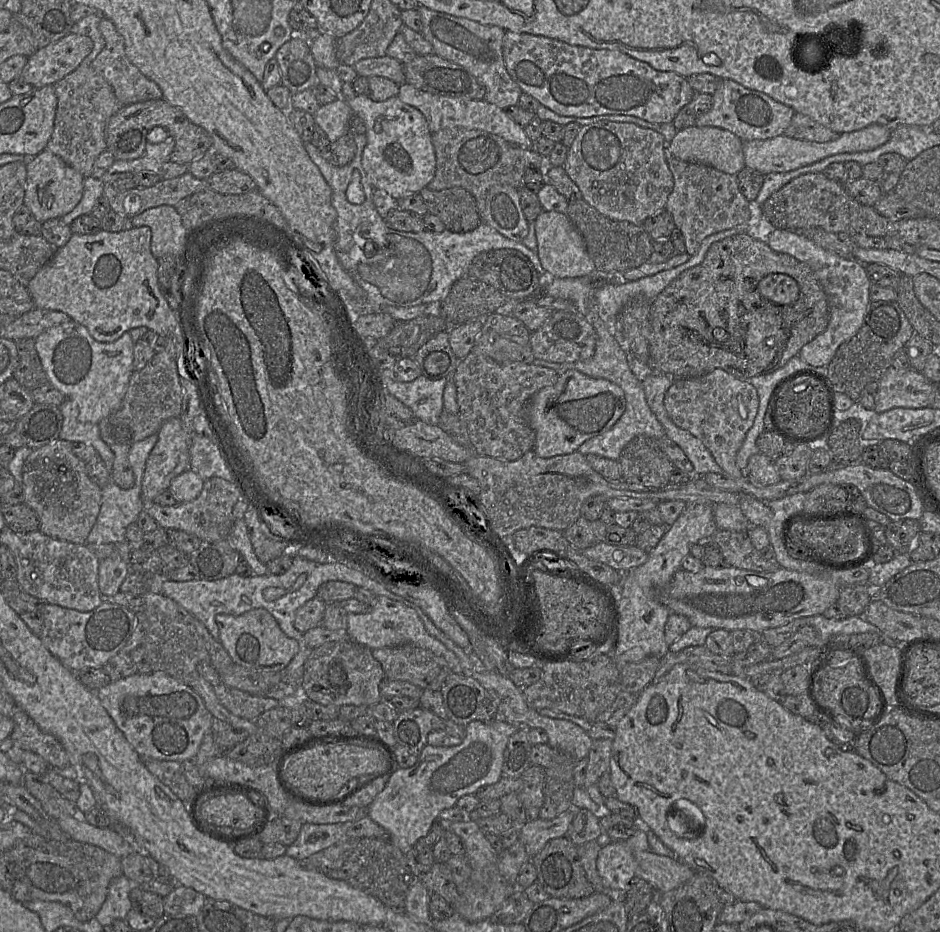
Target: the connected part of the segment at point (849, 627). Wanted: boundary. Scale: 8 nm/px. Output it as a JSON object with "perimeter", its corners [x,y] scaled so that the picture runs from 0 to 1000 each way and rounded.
{"perimeter":[[[867,660],[855,662],[854,665],[857,671],[864,672],[871,678],[874,689],[885,683],[903,683],[906,680],[936,678],[934,673],[921,666],[918,661],[882,664],[876,660]]]}

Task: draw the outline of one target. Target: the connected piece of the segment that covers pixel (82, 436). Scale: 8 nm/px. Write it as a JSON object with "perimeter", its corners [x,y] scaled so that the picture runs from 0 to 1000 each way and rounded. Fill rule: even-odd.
{"perimeter":[[[70,428],[62,437],[67,446],[63,471],[73,474],[87,474],[101,481],[111,495],[115,506],[118,509],[121,497],[121,486],[107,471],[104,455],[85,453],[83,451],[84,438],[82,433],[74,428]]]}

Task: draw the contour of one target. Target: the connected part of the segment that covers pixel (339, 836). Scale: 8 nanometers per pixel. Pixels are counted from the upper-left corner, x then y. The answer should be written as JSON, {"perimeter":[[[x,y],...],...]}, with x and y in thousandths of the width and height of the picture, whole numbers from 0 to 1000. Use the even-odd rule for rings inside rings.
{"perimeter":[[[323,883],[320,886],[317,899],[305,909],[303,916],[316,924],[323,925],[331,917],[367,901],[365,883]]]}

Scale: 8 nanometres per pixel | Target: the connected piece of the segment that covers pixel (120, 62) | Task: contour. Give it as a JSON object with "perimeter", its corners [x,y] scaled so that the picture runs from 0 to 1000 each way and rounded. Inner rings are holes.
{"perimeter":[[[110,18],[105,25],[105,32],[111,41],[112,49],[97,70],[119,93],[124,107],[131,114],[135,114],[147,109],[172,106],[173,100],[169,92],[153,82],[135,62],[132,42],[121,26]]]}

